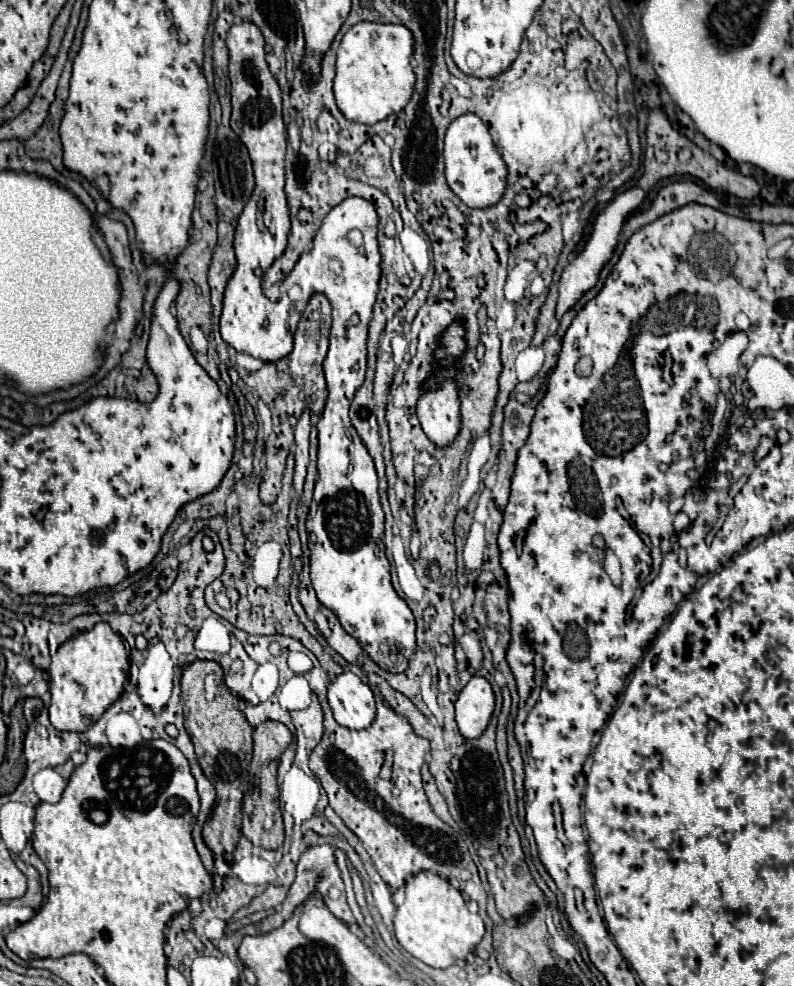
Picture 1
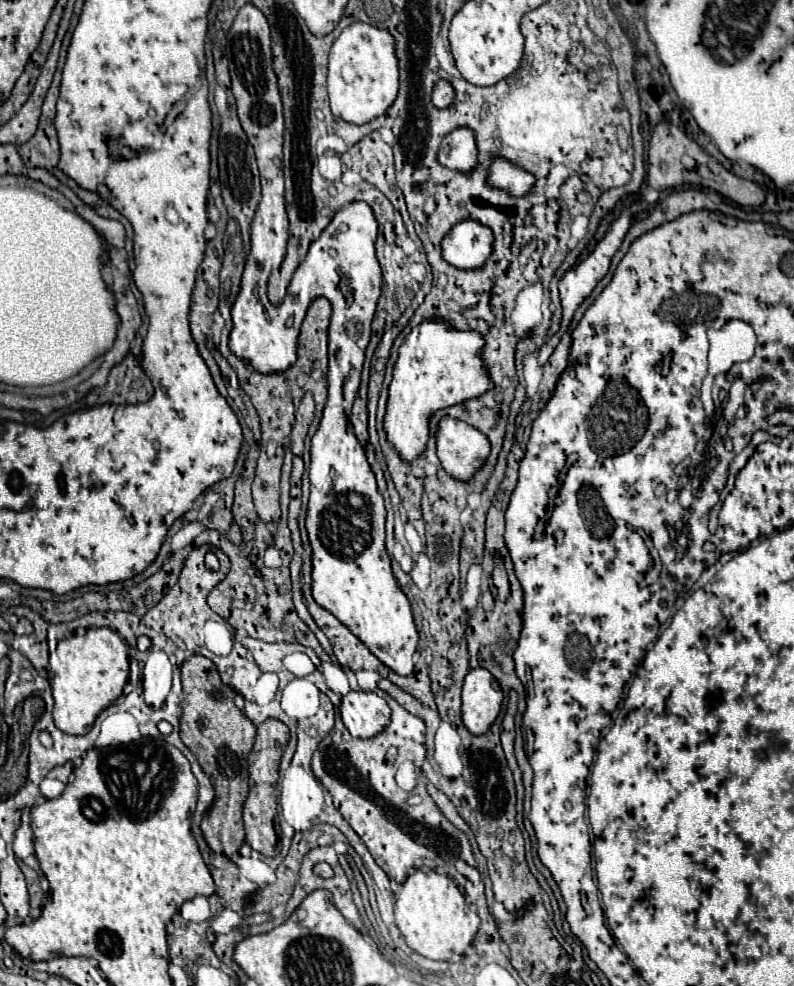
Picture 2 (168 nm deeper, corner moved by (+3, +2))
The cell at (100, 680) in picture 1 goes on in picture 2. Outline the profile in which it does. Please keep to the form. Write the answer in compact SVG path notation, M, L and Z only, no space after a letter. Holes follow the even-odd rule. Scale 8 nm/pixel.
M106 626L102 628L86 628L84 632L76 632L66 640L60 640L56 646L56 652L50 656L50 670L48 670L48 680L54 696L54 724L66 734L88 734L90 728L94 726L94 720L98 714L108 708L124 690L128 682L128 646L122 642L122 638L108 630Z

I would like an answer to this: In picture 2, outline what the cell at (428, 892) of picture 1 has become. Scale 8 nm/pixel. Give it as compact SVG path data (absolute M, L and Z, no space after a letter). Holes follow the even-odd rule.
M416 870L406 878L398 894L394 914L396 926L406 944L430 960L450 960L454 954L464 954L480 928L478 914L466 904L454 880L434 870Z

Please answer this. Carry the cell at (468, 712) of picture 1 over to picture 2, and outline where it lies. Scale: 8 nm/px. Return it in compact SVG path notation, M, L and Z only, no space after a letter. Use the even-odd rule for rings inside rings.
M474 668L466 674L462 686L462 722L472 734L484 734L496 720L502 704L502 690L496 678Z

